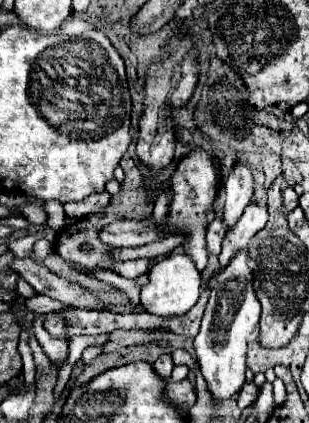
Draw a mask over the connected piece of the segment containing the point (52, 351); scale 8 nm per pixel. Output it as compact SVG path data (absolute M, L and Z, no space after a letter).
M40 315L31 328L43 351L51 361L66 358L69 353L66 340L63 338L51 338L43 326L43 318L44 315Z

